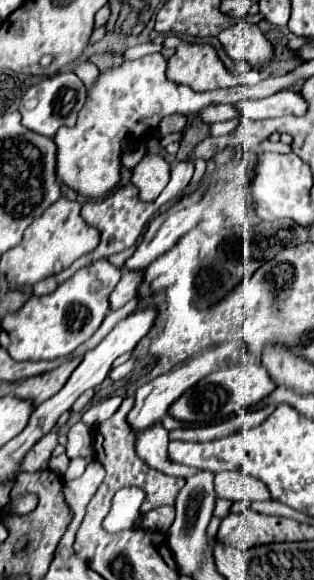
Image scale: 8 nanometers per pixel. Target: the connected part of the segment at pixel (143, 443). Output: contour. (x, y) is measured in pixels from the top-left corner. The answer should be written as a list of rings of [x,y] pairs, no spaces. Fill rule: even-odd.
[[[154,425],[146,431],[142,431],[136,439],[136,453],[139,457],[142,457],[150,467],[166,473],[166,475],[172,475],[172,477],[190,477],[194,475],[194,471],[200,471],[200,469],[194,469],[194,467],[186,467],[186,465],[180,465],[180,463],[174,463],[168,459],[168,431],[162,427],[162,425]]]

